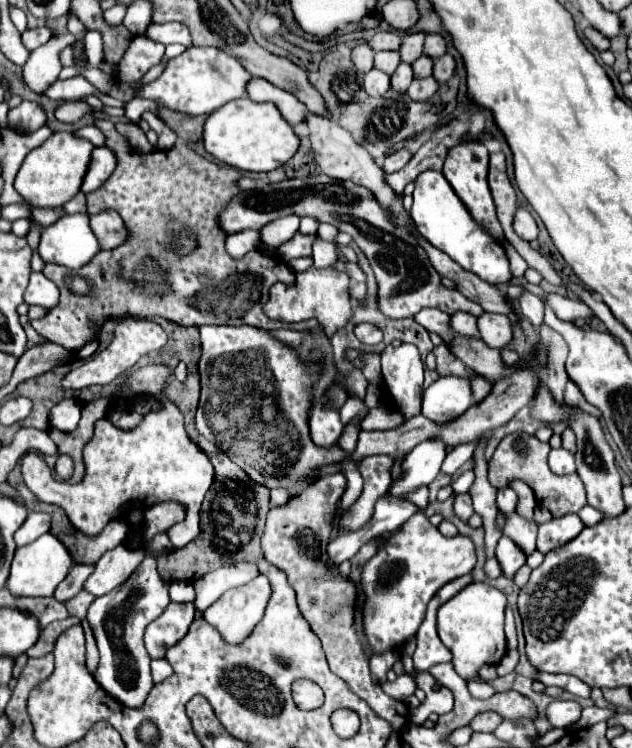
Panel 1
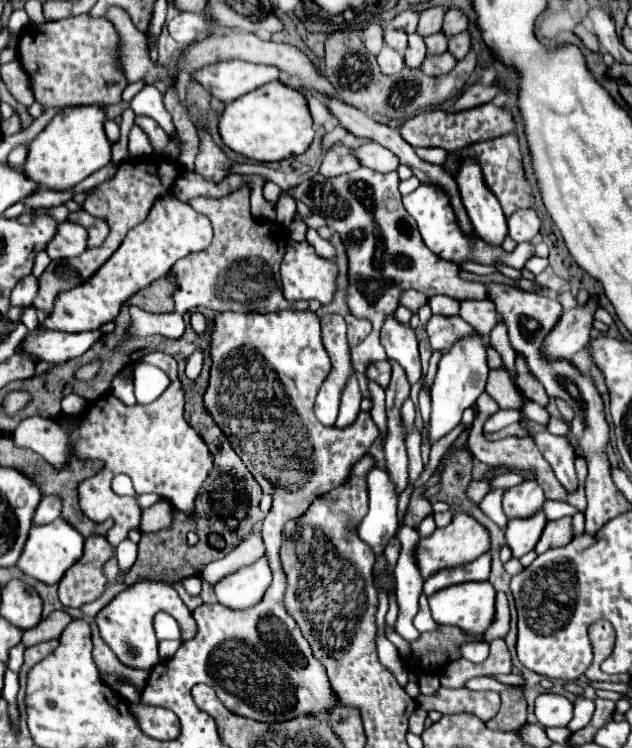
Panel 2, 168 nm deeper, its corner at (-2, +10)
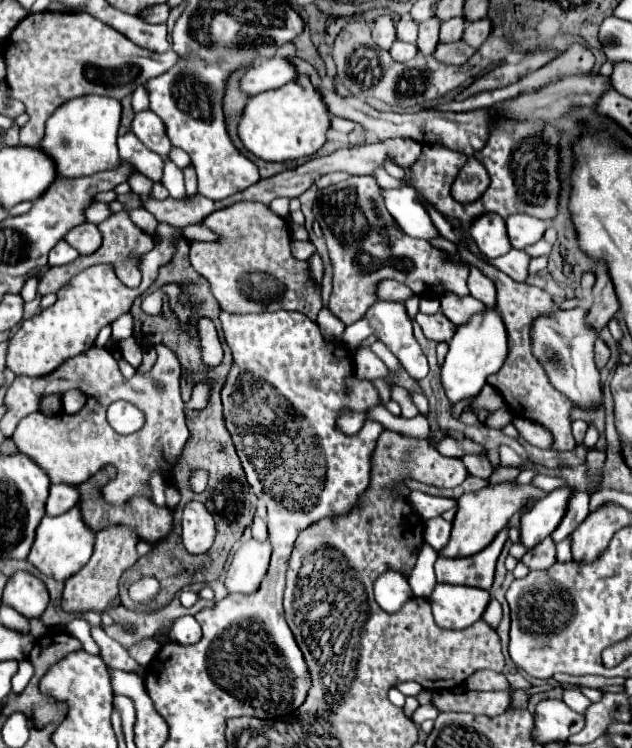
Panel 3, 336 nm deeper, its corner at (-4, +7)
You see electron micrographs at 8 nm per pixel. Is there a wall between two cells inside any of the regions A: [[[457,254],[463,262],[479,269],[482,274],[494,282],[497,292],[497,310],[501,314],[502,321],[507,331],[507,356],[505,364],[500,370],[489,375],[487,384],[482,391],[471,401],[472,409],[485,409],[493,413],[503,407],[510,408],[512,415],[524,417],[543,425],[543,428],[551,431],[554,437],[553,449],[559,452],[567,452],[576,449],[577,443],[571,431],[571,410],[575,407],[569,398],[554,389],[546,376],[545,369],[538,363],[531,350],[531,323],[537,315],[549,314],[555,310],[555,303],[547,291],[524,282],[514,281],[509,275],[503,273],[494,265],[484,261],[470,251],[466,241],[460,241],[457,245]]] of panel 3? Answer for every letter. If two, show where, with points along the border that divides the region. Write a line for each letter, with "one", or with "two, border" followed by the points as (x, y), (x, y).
A: two, border (487, 383), (498, 391), (507, 405)

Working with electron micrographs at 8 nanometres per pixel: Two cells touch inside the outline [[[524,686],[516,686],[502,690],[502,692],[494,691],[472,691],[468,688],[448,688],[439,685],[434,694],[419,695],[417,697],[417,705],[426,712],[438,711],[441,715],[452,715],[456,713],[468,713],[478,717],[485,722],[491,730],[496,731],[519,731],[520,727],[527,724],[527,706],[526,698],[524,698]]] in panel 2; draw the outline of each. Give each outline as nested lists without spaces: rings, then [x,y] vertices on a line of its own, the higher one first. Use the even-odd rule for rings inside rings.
[[[439,685],[434,694],[419,695],[417,705],[426,712],[438,711],[441,715],[468,713],[486,724],[499,712],[501,697],[500,693],[494,691],[472,691],[465,687]]]
[[[516,686],[500,692],[501,705],[496,717],[491,718],[486,724],[491,730],[519,731],[520,727],[527,724],[527,706],[524,698],[524,686]]]

